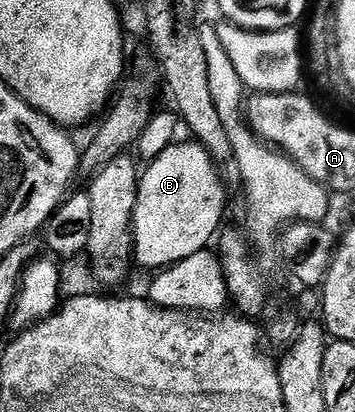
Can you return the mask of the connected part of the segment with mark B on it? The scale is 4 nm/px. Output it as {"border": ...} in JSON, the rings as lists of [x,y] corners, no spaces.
{"border":[[[192,139],[183,141],[169,145],[163,155],[148,162],[137,182],[137,202],[133,212],[133,255],[138,266],[141,264],[152,271],[168,269],[191,255],[208,250],[209,240],[218,236],[217,228],[225,217],[227,190],[219,166],[202,145]]]}

